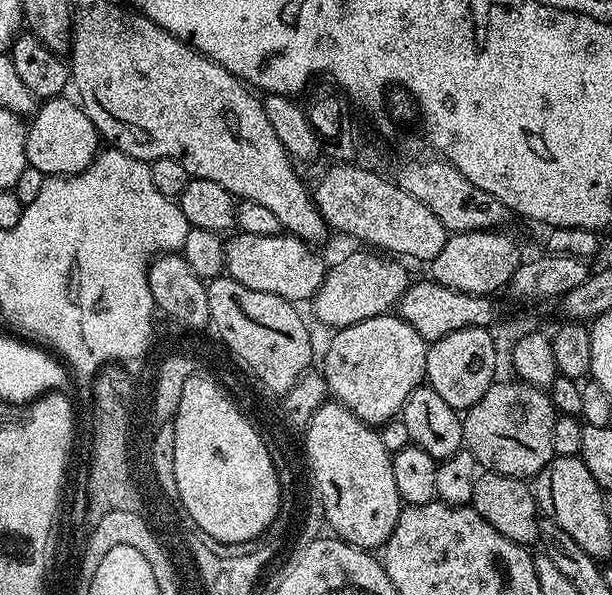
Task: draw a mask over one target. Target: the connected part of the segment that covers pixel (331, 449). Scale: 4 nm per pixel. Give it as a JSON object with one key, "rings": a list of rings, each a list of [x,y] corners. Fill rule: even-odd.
{"rings":[[[327,400],[322,406],[315,412],[315,416],[311,416],[309,425],[304,427],[303,434],[305,434],[305,450],[303,446],[303,458],[304,461],[309,462],[310,470],[309,473],[314,478],[314,484],[316,490],[319,491],[322,496],[322,504],[325,509],[324,521],[327,523],[328,529],[332,531],[336,537],[340,538],[343,542],[350,542],[353,546],[360,546],[361,549],[372,551],[373,546],[376,548],[384,547],[385,542],[391,536],[391,532],[395,532],[395,524],[399,520],[403,509],[403,503],[399,496],[399,488],[395,488],[395,476],[393,475],[393,460],[391,455],[387,452],[387,448],[383,448],[383,440],[381,439],[380,433],[374,427],[370,426],[368,422],[359,420],[359,416],[355,416],[347,409],[342,406],[340,402],[336,400]]]}

